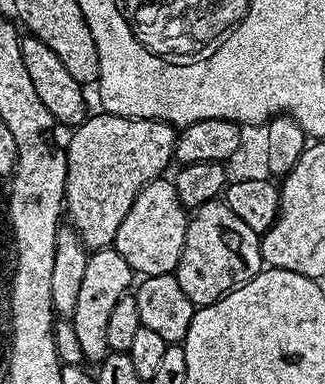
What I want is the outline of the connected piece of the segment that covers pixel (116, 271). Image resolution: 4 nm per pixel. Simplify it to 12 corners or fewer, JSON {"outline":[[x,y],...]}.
{"outline":[[113,248],[84,268],[72,328],[86,362],[108,353],[112,308],[135,285]]}

